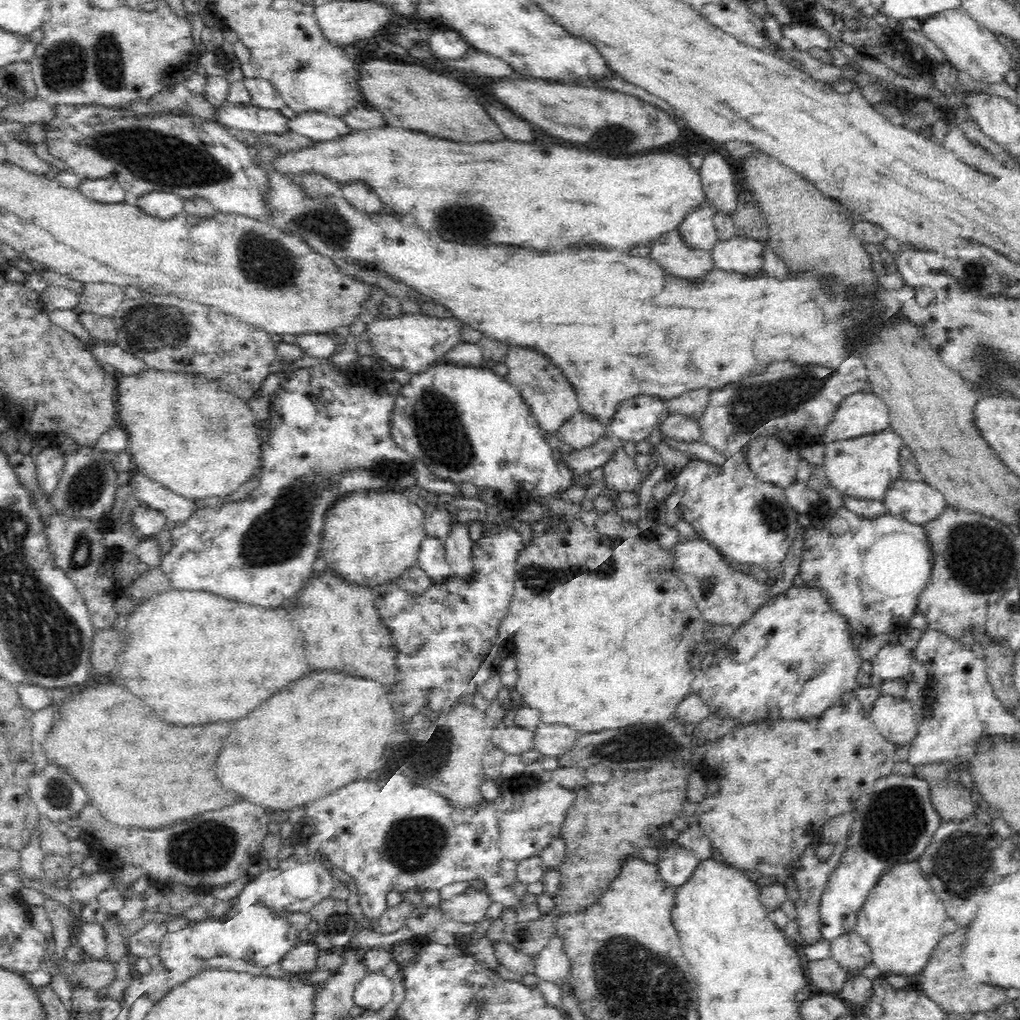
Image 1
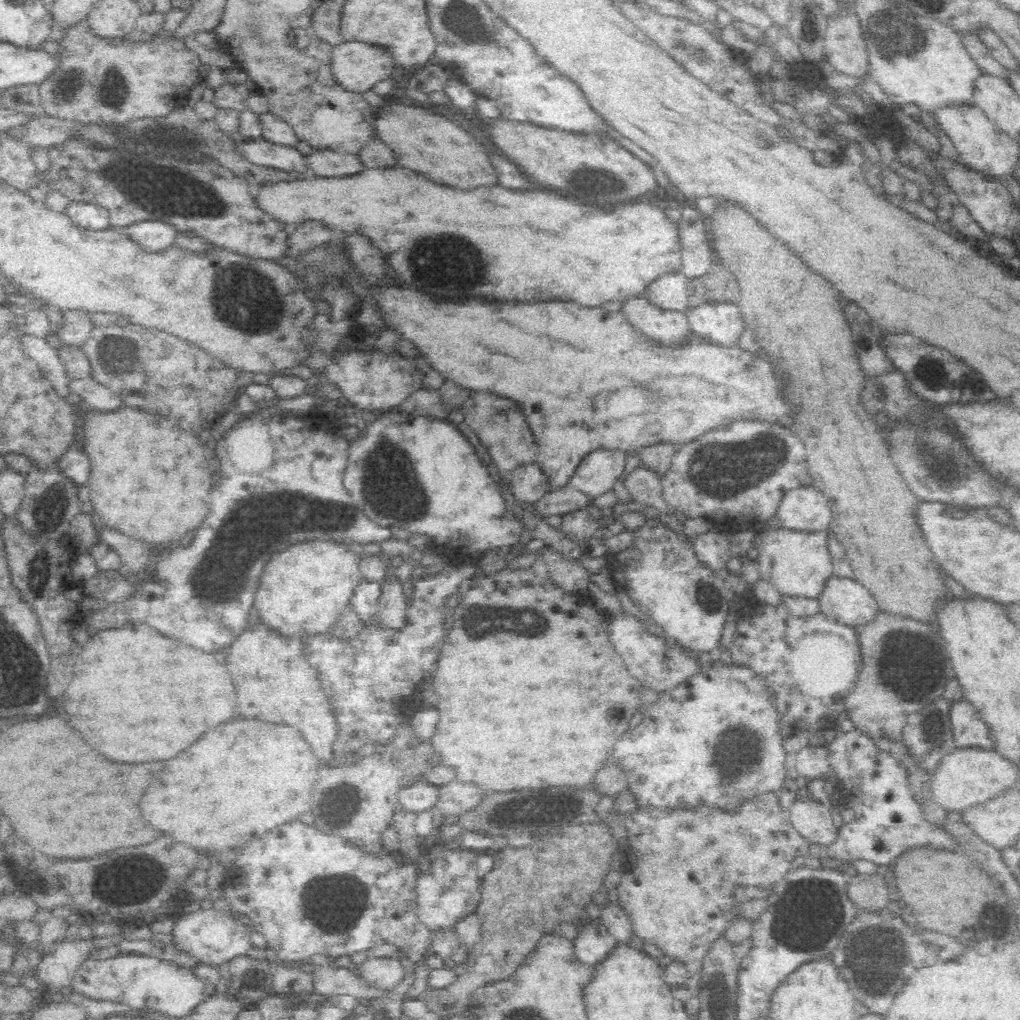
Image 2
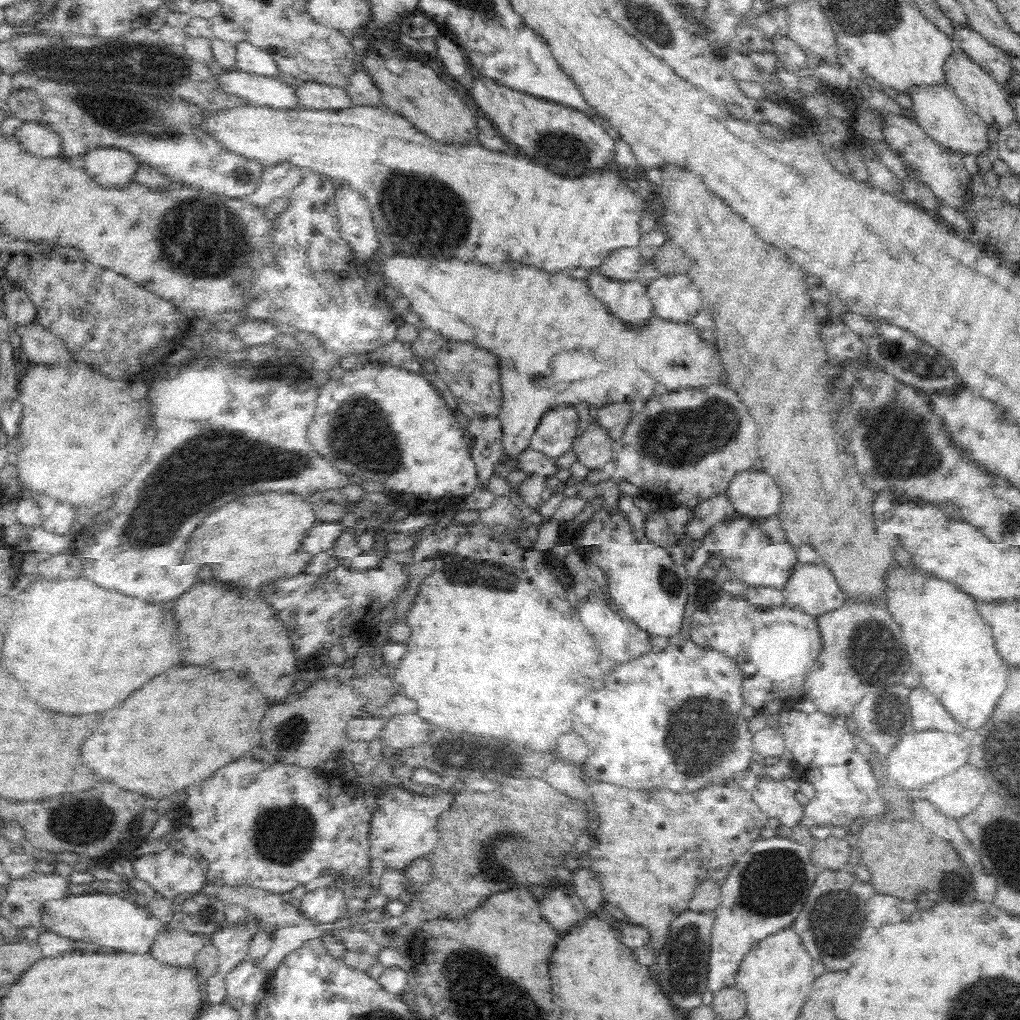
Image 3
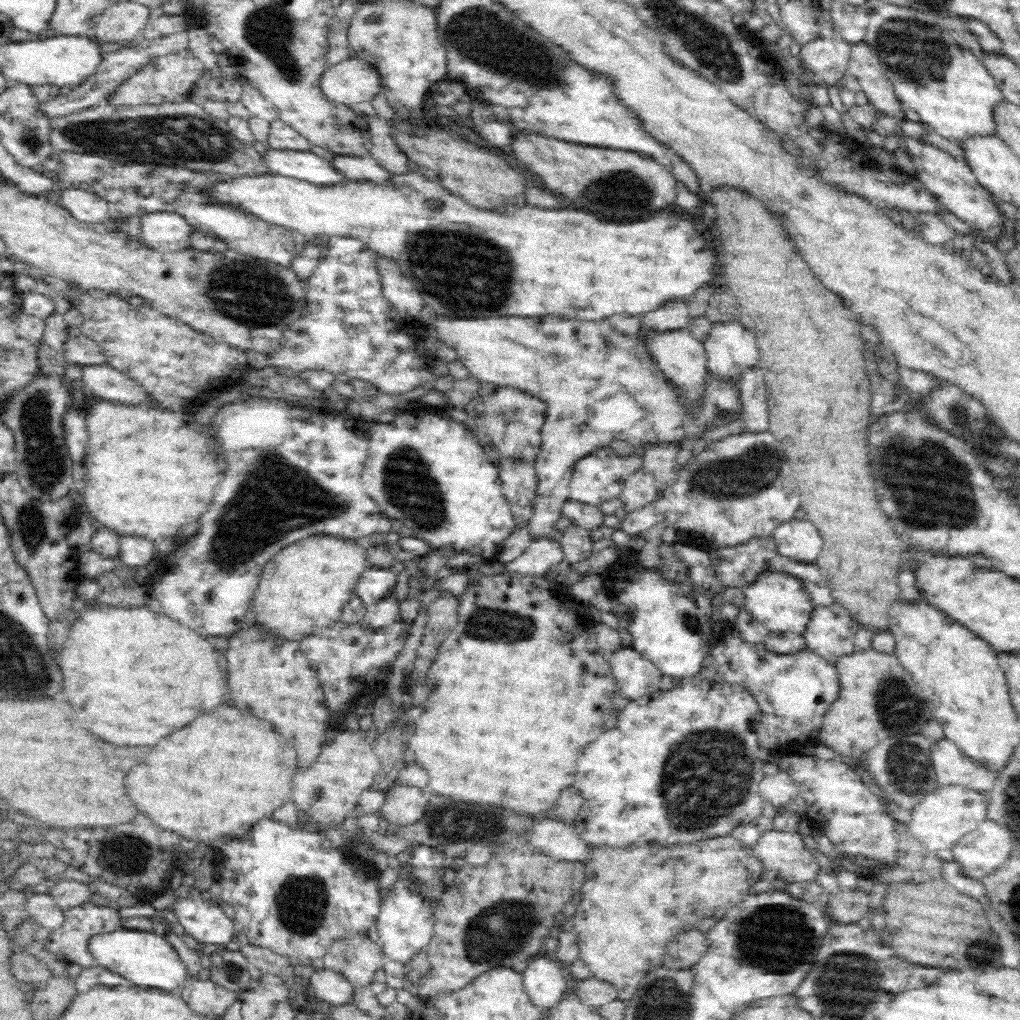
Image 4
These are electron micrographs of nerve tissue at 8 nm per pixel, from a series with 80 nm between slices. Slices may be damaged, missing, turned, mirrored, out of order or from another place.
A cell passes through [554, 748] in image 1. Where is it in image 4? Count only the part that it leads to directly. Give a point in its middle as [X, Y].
[406, 805]

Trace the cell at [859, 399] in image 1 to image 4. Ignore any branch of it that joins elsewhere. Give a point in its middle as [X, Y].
[798, 540]

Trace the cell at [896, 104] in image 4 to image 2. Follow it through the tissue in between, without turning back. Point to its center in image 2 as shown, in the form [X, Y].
[845, 47]

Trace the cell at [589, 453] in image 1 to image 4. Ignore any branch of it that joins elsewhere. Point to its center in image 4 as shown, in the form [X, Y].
[591, 517]

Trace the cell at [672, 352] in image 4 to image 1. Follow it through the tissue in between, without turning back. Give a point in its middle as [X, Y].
[670, 252]

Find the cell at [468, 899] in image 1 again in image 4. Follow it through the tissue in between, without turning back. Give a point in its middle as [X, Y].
[331, 988]

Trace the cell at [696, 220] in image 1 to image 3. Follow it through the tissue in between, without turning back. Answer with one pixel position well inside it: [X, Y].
[626, 265]

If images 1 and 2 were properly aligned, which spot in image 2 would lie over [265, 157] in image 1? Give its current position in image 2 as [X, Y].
[265, 193]

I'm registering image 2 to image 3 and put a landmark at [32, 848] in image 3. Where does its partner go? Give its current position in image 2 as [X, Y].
[79, 907]

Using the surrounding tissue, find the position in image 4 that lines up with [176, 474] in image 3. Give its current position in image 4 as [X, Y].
[245, 506]

